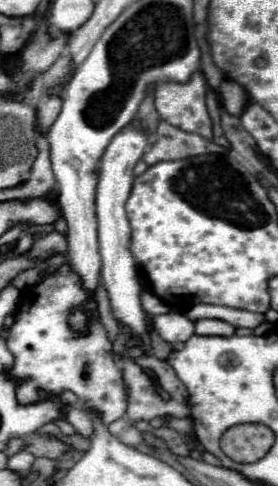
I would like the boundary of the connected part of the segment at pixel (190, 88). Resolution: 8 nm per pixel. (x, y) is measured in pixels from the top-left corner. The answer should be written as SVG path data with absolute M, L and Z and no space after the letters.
M198 70L190 82L166 82L156 86L156 110L168 124L212 138L212 120L206 108L206 76Z

